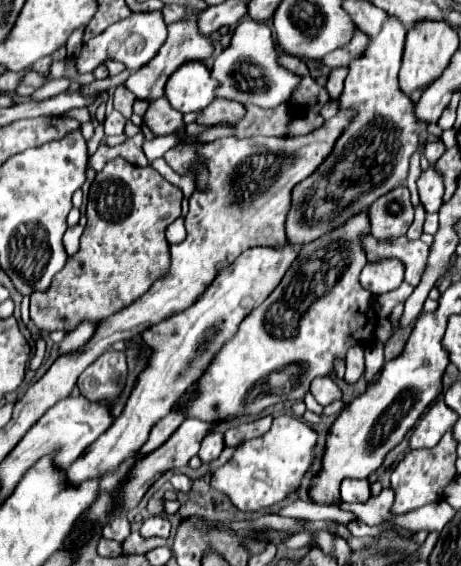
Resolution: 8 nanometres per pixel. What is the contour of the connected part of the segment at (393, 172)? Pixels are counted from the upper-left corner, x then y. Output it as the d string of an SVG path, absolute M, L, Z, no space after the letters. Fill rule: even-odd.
M388 18L376 38L370 38L368 48L360 58L348 64L340 108L354 108L356 116L334 146L328 160L322 162L314 176L306 178L292 198L292 208L286 220L286 234L298 244L308 244L318 236L342 226L354 212L368 208L374 200L406 180L410 156L416 152L420 134L426 124L414 120L414 104L398 86L398 70L406 28L400 20Z

